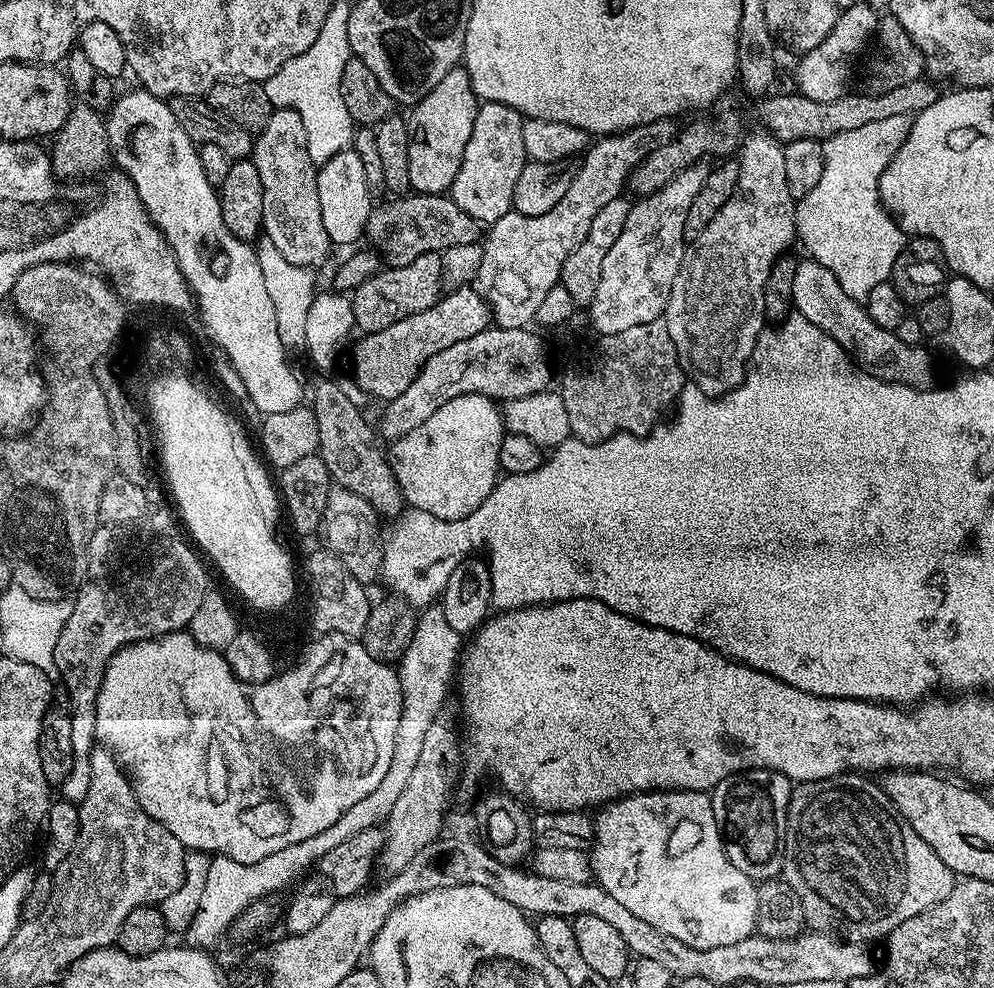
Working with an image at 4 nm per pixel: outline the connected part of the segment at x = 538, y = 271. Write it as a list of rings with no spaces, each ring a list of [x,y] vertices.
[[[671,119],[655,120],[628,132],[599,137],[583,153],[578,174],[574,182],[570,182],[570,190],[566,190],[562,202],[558,202],[554,210],[546,210],[546,214],[537,216],[524,216],[513,210],[490,225],[482,240],[482,266],[474,287],[488,303],[495,327],[528,328],[535,321],[538,306],[545,301],[552,287],[559,284],[562,266],[586,238],[594,214],[598,214],[606,202],[621,196],[629,176],[655,148],[674,139],[678,128],[672,124],[675,123]]]

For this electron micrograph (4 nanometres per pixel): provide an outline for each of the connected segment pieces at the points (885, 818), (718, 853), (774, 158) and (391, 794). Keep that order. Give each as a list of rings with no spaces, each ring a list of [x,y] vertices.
[[[845,774],[797,783],[792,789],[788,807],[788,829],[784,835],[782,879],[788,883],[790,890],[794,890],[794,894],[798,894],[798,902],[802,902],[805,925],[812,930],[829,928],[839,933],[843,939],[857,942],[873,942],[872,940],[878,939],[879,936],[880,939],[887,938],[894,930],[894,926],[902,926],[902,922],[906,922],[906,918],[914,918],[914,914],[922,914],[922,910],[942,902],[946,898],[946,894],[950,894],[952,887],[958,883],[952,869],[946,866],[946,862],[942,862],[942,858],[938,858],[938,854],[934,854],[934,850],[930,850],[930,846],[926,846],[926,842],[916,833],[914,826],[910,826],[910,822],[906,822],[906,818],[896,809],[896,804],[888,796],[888,793],[877,781],[875,784],[872,780],[875,779],[864,774]]]
[[[653,790],[621,796],[603,805],[595,813],[596,838],[590,849],[592,874],[595,883],[606,890],[622,906],[627,906],[637,918],[643,918],[695,948],[730,946],[756,932],[758,918],[757,881],[751,880],[730,862],[724,849],[724,833],[712,809],[708,792],[683,790]]]
[[[767,130],[759,131],[749,131],[745,135],[744,142],[738,149],[738,159],[740,161],[738,186],[734,190],[730,202],[726,202],[726,206],[722,206],[722,210],[718,210],[718,214],[714,214],[712,221],[703,228],[696,240],[691,241],[690,247],[685,251],[684,265],[680,267],[680,273],[676,275],[676,281],[670,290],[669,302],[662,317],[664,325],[670,330],[670,338],[674,338],[676,353],[680,356],[680,362],[685,373],[690,377],[691,383],[697,384],[708,396],[725,396],[727,392],[733,392],[744,381],[748,371],[748,361],[751,360],[756,349],[756,340],[766,328],[766,317],[764,314],[764,287],[766,286],[766,280],[770,278],[770,270],[774,266],[774,262],[785,255],[791,249],[788,247],[791,246],[792,240],[794,244],[797,239],[797,201],[792,199],[788,183],[786,182],[786,158],[784,157],[781,141],[777,140],[775,135]]]
[[[425,607],[416,617],[414,638],[410,638],[410,646],[406,646],[406,654],[402,654],[398,662],[402,686],[402,714],[398,720],[398,734],[394,738],[394,755],[390,758],[390,766],[382,777],[382,782],[378,782],[378,786],[374,786],[374,790],[370,790],[366,798],[359,800],[355,806],[350,806],[350,810],[346,810],[342,818],[337,818],[327,830],[318,833],[320,836],[328,836],[330,844],[338,846],[346,842],[346,838],[354,838],[354,834],[383,825],[387,821],[390,810],[394,810],[404,787],[408,785],[415,764],[418,763],[422,738],[426,738],[430,722],[434,722],[437,716],[441,715],[443,708],[440,707],[448,696],[448,686],[451,682],[453,685],[461,655],[462,634],[453,630],[450,622],[446,622],[443,607]]]

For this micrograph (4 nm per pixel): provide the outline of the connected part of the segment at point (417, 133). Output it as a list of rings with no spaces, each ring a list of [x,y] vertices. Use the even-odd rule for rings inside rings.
[[[462,66],[454,67],[450,74],[445,74],[416,104],[411,105],[412,116],[407,117],[408,130],[412,137],[410,142],[410,188],[413,193],[425,196],[438,196],[451,189],[454,178],[458,178],[458,170],[462,166],[462,154],[466,154],[466,142],[470,142],[470,134],[474,130],[474,118],[478,114],[481,101],[474,94],[474,86],[470,74]]]

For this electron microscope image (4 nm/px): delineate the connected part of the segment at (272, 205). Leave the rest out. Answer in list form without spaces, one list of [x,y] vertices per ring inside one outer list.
[[[277,108],[273,111],[270,122],[259,129],[254,140],[250,157],[254,166],[258,166],[258,178],[262,178],[262,218],[264,219],[263,235],[274,246],[278,246],[278,254],[286,258],[294,266],[315,269],[334,248],[330,235],[322,222],[322,205],[318,203],[318,182],[316,174],[318,165],[310,158],[306,126],[302,126],[302,118],[292,108]]]

